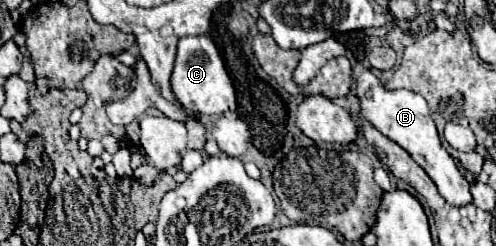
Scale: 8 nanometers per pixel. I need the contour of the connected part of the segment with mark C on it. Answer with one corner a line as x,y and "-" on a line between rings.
208,36
182,38
178,42
178,54
176,54
176,64
174,64
170,84
176,100
188,112
212,116
212,114
224,114
228,110
236,110
236,92
232,80
224,68
218,48

